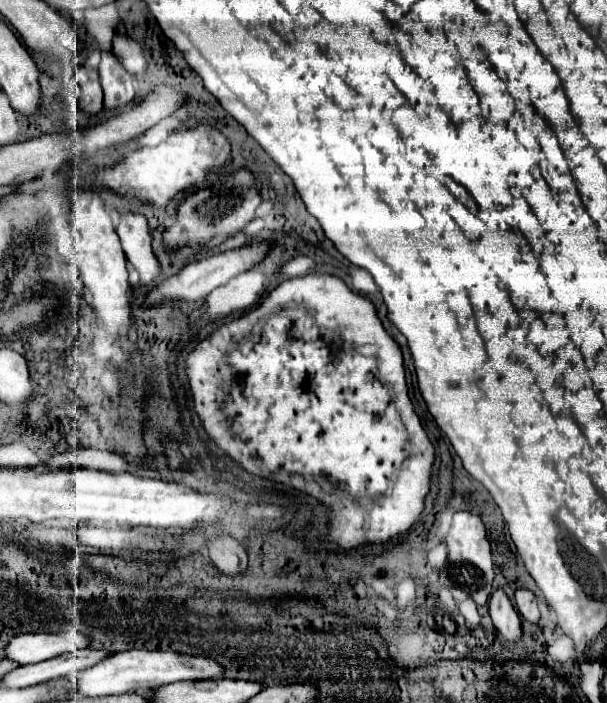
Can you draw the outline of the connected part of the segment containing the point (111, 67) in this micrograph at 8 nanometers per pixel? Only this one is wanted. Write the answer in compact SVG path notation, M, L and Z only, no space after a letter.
M103 51L101 63L99 63L99 77L101 77L101 87L105 93L105 107L109 111L125 107L129 101L135 97L135 83L131 73L119 63L113 51Z

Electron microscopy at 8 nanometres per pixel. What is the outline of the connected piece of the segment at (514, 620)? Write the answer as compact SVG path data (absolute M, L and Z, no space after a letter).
M497 589L489 599L489 615L493 619L493 625L497 633L503 639L517 641L521 637L521 619L519 613L513 609L513 603L509 601L507 593L503 589Z

